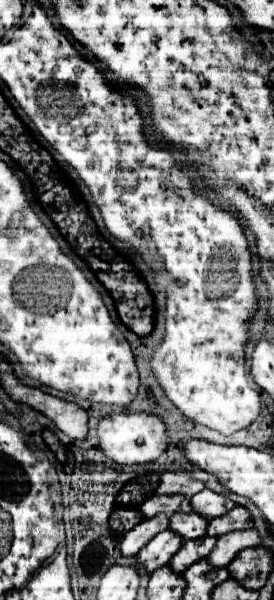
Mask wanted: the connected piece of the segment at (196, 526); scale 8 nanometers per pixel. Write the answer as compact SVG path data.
M173 514L169 520L169 530L179 534L183 540L195 540L201 538L205 534L207 528L207 518L199 516L199 514Z

